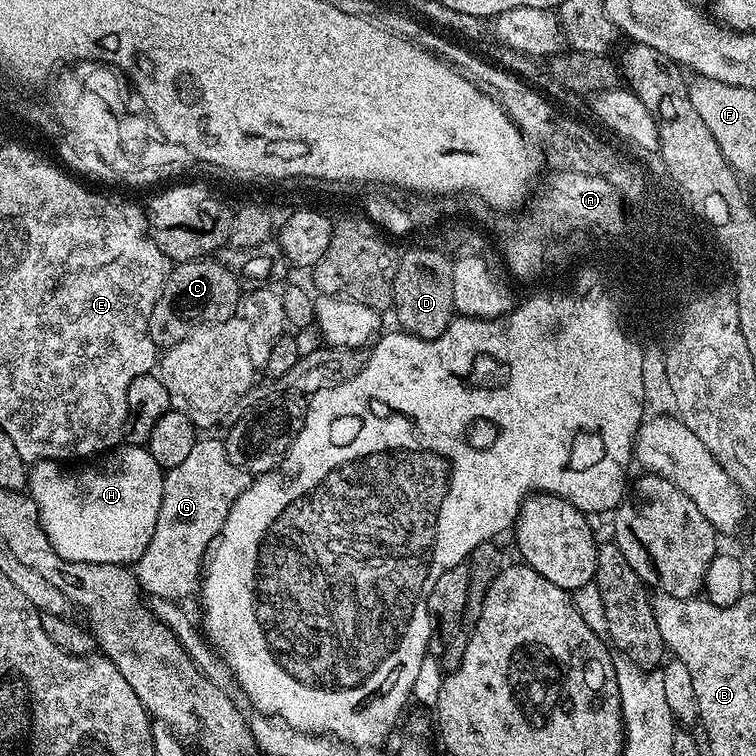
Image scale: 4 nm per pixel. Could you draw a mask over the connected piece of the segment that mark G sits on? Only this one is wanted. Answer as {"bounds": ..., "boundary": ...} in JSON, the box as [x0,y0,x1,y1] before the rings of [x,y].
{"bounds":[134,438,249,602],"boundary":[[[220,438],[218,440],[197,439],[194,450],[190,450],[190,455],[186,457],[186,462],[165,471],[162,506],[158,510],[158,522],[154,526],[154,534],[144,553],[134,561],[134,575],[141,593],[147,594],[152,600],[177,602],[184,602],[187,596],[197,595],[206,557],[215,545],[220,531],[224,529],[224,523],[230,514],[230,506],[234,506],[234,502],[248,488],[249,483],[249,472],[230,462],[224,449],[224,440]]]}

